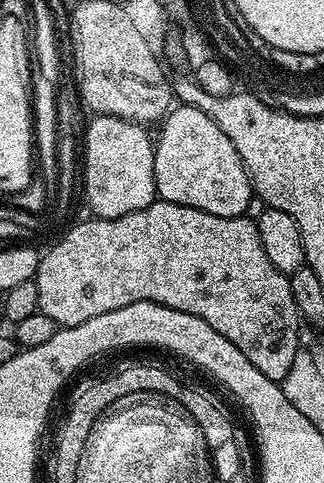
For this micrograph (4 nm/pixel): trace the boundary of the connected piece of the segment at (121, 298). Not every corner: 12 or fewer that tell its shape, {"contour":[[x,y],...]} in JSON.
{"contour":[[154,199],[44,250],[39,311],[195,315],[267,379],[303,318],[252,216]]}

